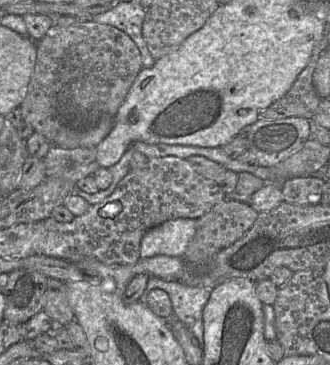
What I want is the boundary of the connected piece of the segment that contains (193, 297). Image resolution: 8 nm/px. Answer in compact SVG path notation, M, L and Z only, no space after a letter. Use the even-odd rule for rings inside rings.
M149 276L146 289L139 301L146 303L148 294L153 289L161 289L169 295L173 316L188 326L202 348L204 342L203 309L212 290L189 287L178 281L164 281L158 277Z

